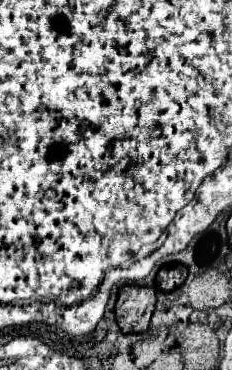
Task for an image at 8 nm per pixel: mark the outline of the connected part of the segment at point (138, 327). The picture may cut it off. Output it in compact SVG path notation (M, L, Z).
M122 287L116 301L116 323L124 333L144 333L156 305L154 287Z

